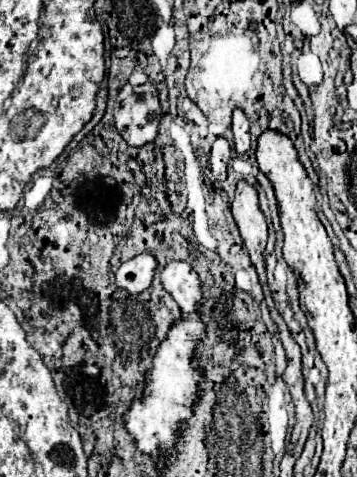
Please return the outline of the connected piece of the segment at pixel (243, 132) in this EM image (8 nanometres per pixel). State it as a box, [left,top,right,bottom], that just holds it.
[232,110,250,154]

